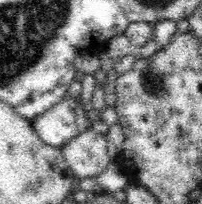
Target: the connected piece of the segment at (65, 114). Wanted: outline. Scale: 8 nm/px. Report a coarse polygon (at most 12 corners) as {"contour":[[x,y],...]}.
{"contour":[[62,99],[32,120],[62,149],[91,128],[82,102]]}

